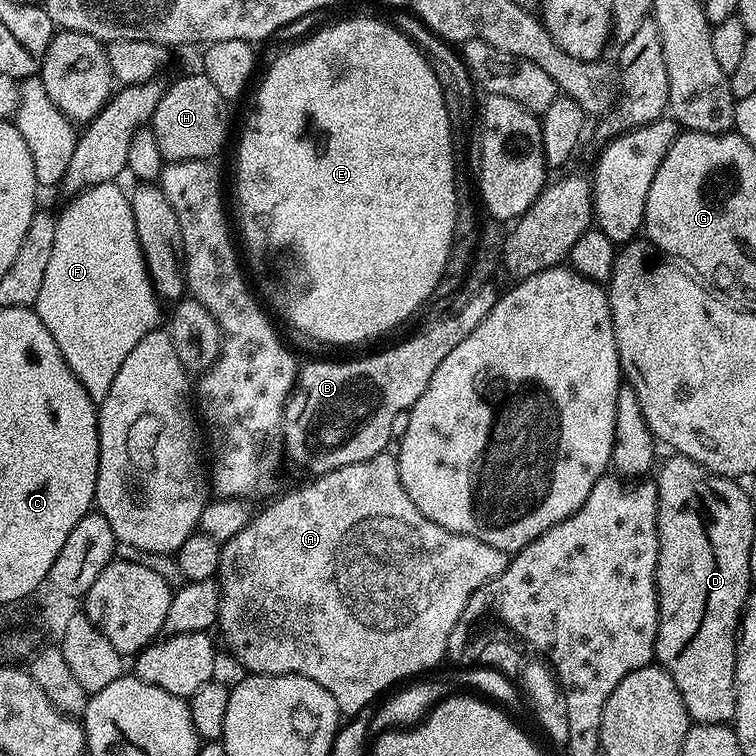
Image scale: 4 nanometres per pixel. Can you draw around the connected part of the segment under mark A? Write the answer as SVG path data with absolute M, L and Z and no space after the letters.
M381 454L366 462L354 462L350 466L342 466L333 472L325 472L322 476L309 479L309 484L286 493L281 500L274 501L257 516L255 513L247 526L238 530L238 534L227 540L220 550L220 605L216 624L224 635L224 644L232 651L233 658L248 674L305 676L310 678L310 682L318 682L318 686L329 692L330 698L338 702L341 713L348 718L355 716L358 710L369 707L375 696L383 697L392 688L391 684L399 685L408 680L407 676L419 677L416 676L419 672L434 667L440 659L444 660L448 655L450 630L454 630L458 618L462 618L462 610L466 610L470 594L474 594L474 590L478 590L483 584L489 584L495 576L502 574L510 559L509 553L494 546L486 546L486 542L478 542L478 538L454 534L438 526L438 522L430 522L430 518L426 518L422 510L418 510L418 506L410 502L410 494L406 494L406 486L402 486L396 456L388 455Z

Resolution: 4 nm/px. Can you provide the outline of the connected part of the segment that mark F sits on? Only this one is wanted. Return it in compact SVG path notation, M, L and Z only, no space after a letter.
M113 182L89 187L86 192L88 200L74 205L73 213L56 216L54 250L46 266L42 291L38 293L34 305L38 318L42 318L42 326L50 330L50 338L58 342L58 350L62 350L70 370L79 378L86 394L94 402L106 398L107 390L114 382L122 362L129 357L130 350L161 323L162 301L148 277L142 246L138 246L138 230L134 230L134 214L130 210L128 196L118 185Z

